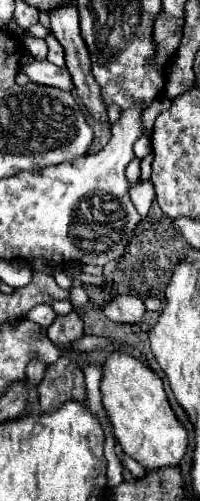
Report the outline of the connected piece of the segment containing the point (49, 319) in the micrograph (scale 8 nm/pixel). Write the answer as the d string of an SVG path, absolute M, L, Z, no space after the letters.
M41 304L41 306L31 308L31 312L27 314L27 318L33 320L33 322L37 322L41 328L47 328L47 326L53 324L53 320L55 320L55 312L53 312L51 306Z

